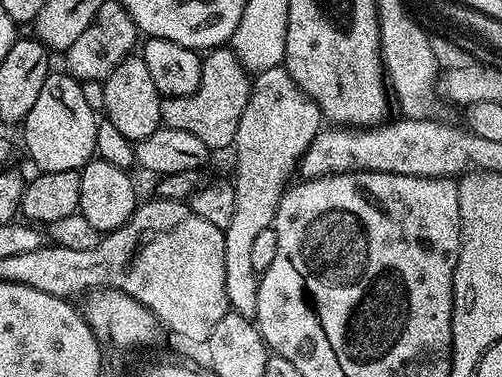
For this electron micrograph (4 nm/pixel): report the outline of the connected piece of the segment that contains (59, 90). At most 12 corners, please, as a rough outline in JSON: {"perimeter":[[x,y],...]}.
{"perimeter":[[51,71],[20,122],[35,170],[95,160],[83,82]]}

